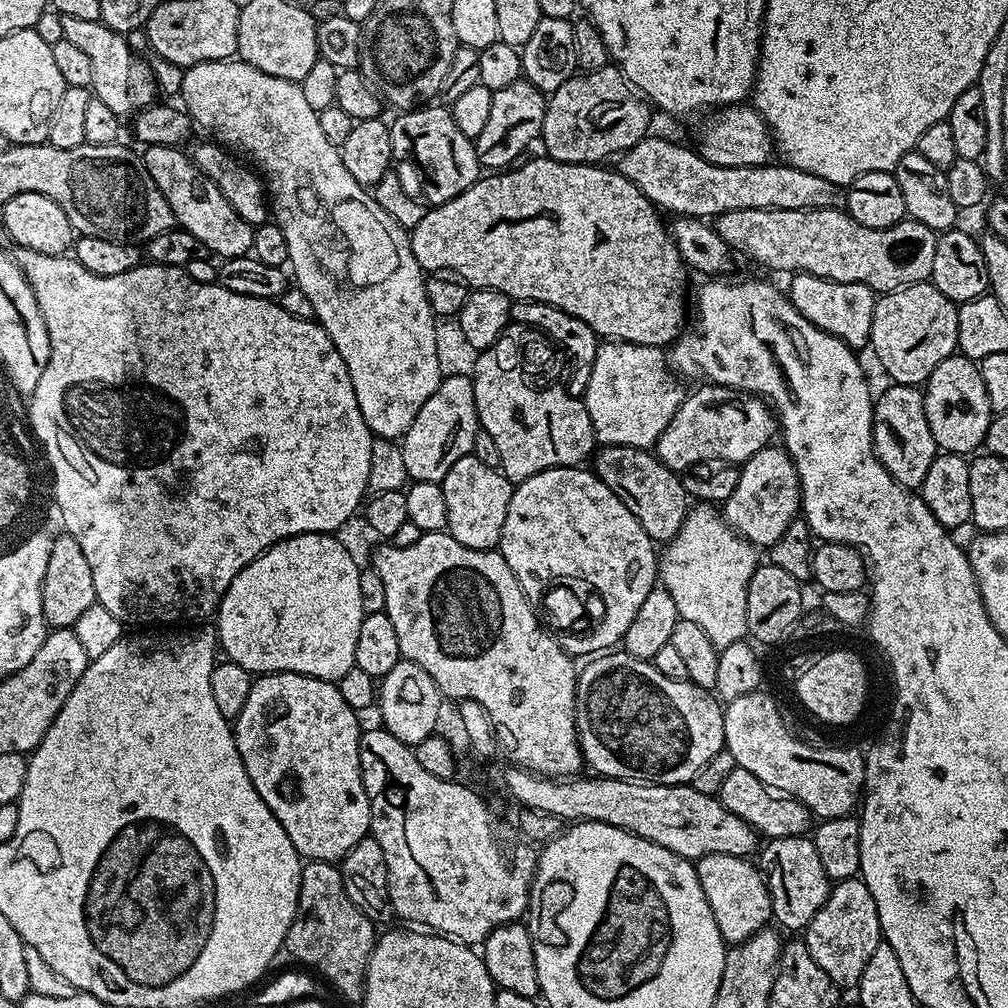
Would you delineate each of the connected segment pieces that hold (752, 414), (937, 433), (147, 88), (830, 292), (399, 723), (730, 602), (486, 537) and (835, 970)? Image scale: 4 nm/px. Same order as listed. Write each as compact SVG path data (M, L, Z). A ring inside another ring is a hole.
M705 383L697 388L699 389L693 393L691 391L685 395L674 418L670 418L666 430L662 430L662 434L656 439L654 445L654 455L670 470L683 474L698 462L710 460L720 460L738 466L750 459L758 450L771 445L773 441L771 439L778 432L778 420L771 405L763 397L746 395L731 388L722 387L720 384Z
M948 356L930 374L923 385L926 422L930 422L930 434L934 434L937 449L957 454L975 453L983 445L984 435L994 415L990 398L986 398L986 386L977 361L967 356Z
M62 16L62 34L66 42L74 42L90 57L91 91L119 118L135 117L157 99L156 76L152 68L128 45L129 37L122 32L110 30L99 20L85 22L79 18Z
M805 272L795 273L791 280L792 285L786 288L786 295L807 320L814 322L814 326L826 330L826 334L834 334L834 338L838 338L853 350L869 347L872 339L874 306L878 299L877 293L867 288L865 284L823 280Z
M402 658L394 666L394 670L390 670L390 674L379 677L379 723L390 734L394 734L398 742L415 746L433 735L437 731L436 723L440 720L440 703L442 697L434 678L430 678L430 674L426 674L426 670L422 670L422 666L414 662Z
M697 503L688 512L677 536L663 545L658 556L658 580L670 594L670 598L674 598L674 606L678 606L680 619L694 622L694 626L702 626L702 630L706 630L706 638L710 638L710 642L714 642L719 650L730 646L730 642L738 642L748 636L746 594L750 578L758 567L758 552L729 526L717 509L715 512L712 508L715 507L711 503Z
M469 454L458 458L458 462L446 470L446 478L440 481L439 486L446 498L448 535L467 548L495 549L502 538L502 525L506 523L506 510L510 510L514 487L504 473L499 468L486 466L486 462L478 462L476 456Z
M859 878L838 880L831 885L824 905L814 914L802 936L804 945L810 950L810 958L830 974L830 978L841 989L859 985L866 962L882 942L878 906L874 906L874 894Z

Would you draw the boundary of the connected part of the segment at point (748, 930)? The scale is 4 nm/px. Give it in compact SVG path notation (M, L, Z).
M710 854L695 861L698 882L702 882L702 894L710 902L714 922L722 934L725 945L744 943L754 933L769 927L772 920L772 903L764 873L751 859L726 854Z

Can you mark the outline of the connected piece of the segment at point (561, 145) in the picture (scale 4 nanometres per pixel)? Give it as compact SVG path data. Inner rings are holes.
M615 66L574 74L547 97L540 140L548 151L545 153L549 160L599 165L619 157L620 153L630 150L630 146L649 135L651 111L649 101Z

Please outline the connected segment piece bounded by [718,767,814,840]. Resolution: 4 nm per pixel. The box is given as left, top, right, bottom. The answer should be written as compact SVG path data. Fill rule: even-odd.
M736 767L730 770L726 782L722 782L722 790L718 798L730 814L738 814L742 822L746 822L761 837L768 840L778 838L790 838L791 836L807 836L813 831L814 817L812 812L792 796L786 796L777 792L774 788L768 788L761 780L754 778L750 770Z

